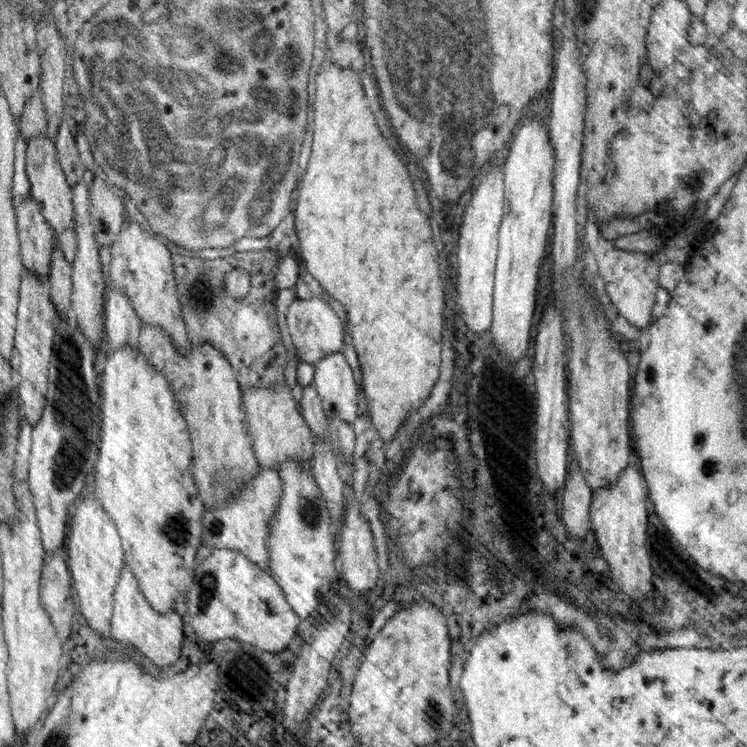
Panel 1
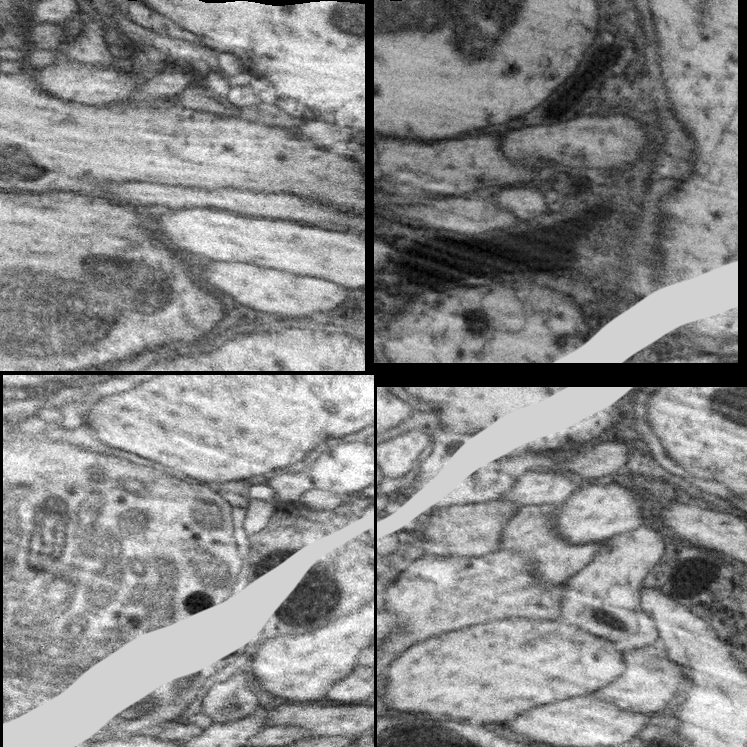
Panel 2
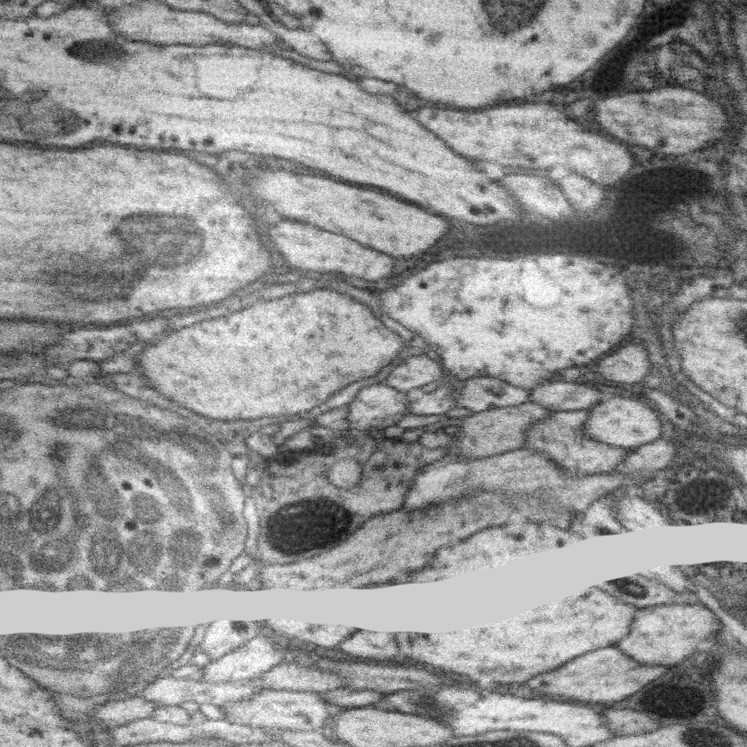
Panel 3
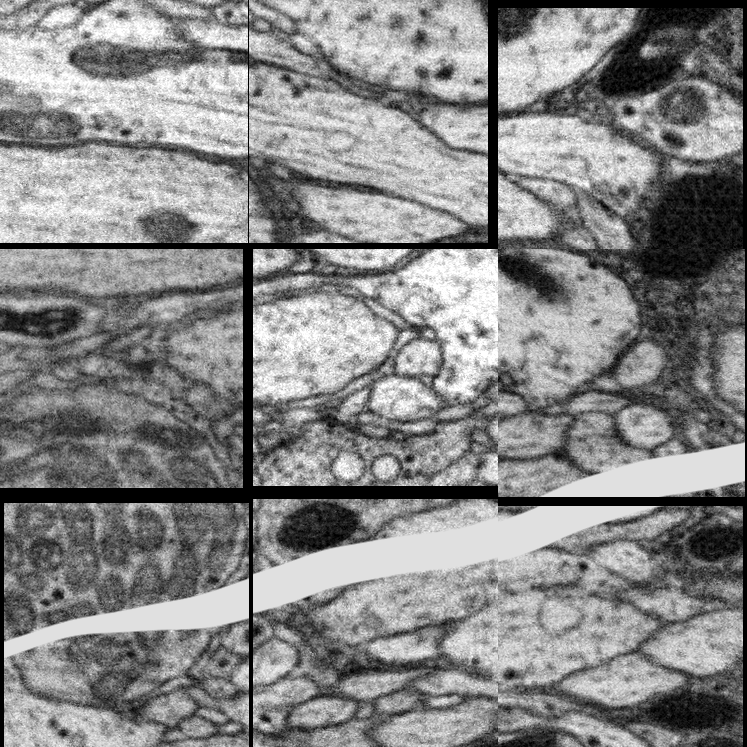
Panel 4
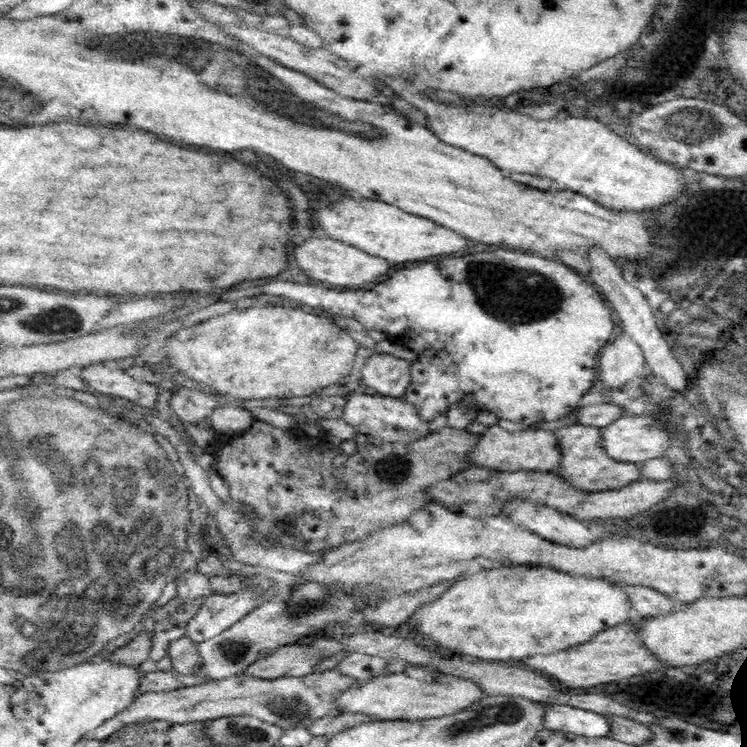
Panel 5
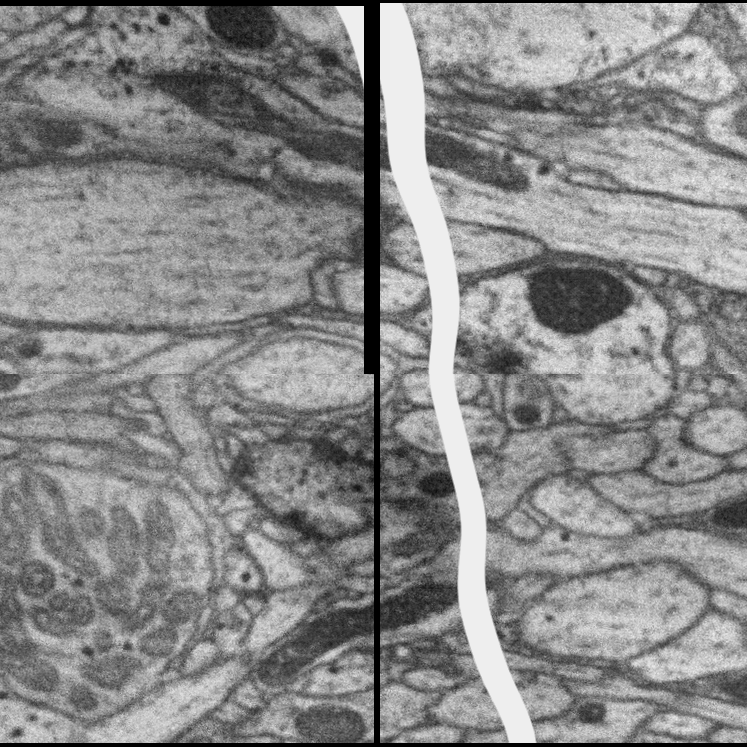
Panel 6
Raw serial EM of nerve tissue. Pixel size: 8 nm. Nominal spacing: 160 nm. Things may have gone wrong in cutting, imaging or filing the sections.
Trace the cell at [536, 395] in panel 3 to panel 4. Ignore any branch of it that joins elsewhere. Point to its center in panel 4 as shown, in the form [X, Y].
[592, 401]

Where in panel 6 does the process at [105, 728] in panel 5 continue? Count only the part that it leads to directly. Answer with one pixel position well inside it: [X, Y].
[339, 722]

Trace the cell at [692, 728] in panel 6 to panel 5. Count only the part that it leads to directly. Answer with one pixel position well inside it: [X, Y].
[574, 721]

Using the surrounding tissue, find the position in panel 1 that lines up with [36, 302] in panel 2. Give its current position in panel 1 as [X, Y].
[440, 54]

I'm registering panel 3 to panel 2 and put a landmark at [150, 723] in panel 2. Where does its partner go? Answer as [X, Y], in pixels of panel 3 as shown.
[136, 664]

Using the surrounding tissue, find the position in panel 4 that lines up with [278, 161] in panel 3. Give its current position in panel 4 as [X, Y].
[267, 164]

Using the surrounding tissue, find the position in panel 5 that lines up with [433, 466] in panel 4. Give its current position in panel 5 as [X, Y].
[388, 482]

